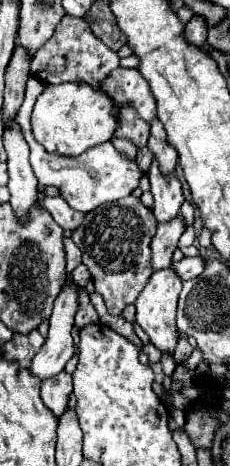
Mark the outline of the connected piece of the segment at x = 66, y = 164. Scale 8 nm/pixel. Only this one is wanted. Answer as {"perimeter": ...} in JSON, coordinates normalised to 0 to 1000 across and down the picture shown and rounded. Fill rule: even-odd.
{"perimeter":[[[148,161],[122,165],[122,178],[113,178],[113,212],[70,247],[70,264],[130,315],[130,354],[165,380],[165,393],[183,401],[209,401],[209,397],[235,397],[252,401],[261,410],[261,423],[330,453],[348,457],[383,457],[400,453],[409,444],[443,440],[443,436],[470,436],[470,431],[504,431],[504,427],[530,427],[548,418],[565,418],[626,367],[591,354],[591,341],[565,341],[548,337],[530,324],[513,324],[478,303],[470,307],[435,307],[417,315],[391,315],[383,324],[365,324],[357,333],[330,333],[330,337],[304,337],[304,333],[226,333],[209,328],[191,315],[174,315],[174,307],[148,298],[139,290],[139,273],[130,273],[130,247],[139,247],[139,230],[148,230],[148,217],[165,212],[165,204],[191,195],[191,178],[174,170],[157,170]]]}

